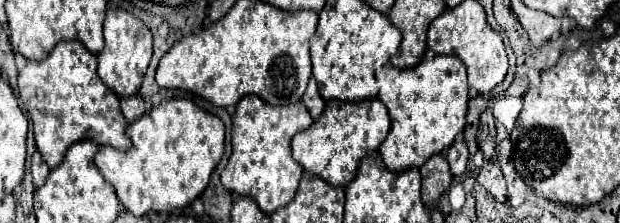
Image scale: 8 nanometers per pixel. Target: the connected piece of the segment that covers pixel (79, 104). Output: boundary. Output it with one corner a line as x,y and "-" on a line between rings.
60,41
44,61
28,61
18,75
22,103
34,123
36,147
50,169
58,167
70,145
92,139
98,145
108,145
128,151
126,119
120,113
120,99
110,91
96,73
96,55
80,41

